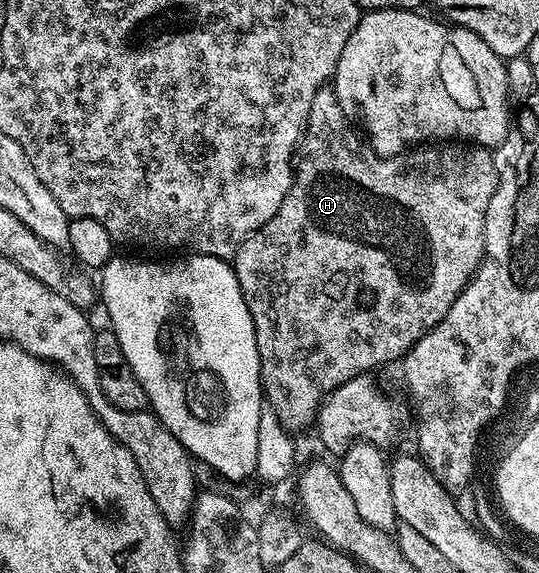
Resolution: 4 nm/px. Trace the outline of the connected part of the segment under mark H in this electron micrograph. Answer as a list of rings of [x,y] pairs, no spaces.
[[[333,86],[321,87],[306,118],[306,130],[300,140],[300,158],[296,163],[294,181],[290,184],[276,217],[272,217],[272,221],[265,223],[260,230],[252,232],[239,245],[232,260],[234,277],[242,290],[242,301],[248,305],[250,322],[256,333],[261,394],[269,410],[276,413],[283,427],[291,433],[304,430],[309,423],[311,426],[317,420],[322,402],[337,387],[352,381],[358,375],[373,372],[373,367],[382,367],[393,359],[401,360],[407,351],[414,348],[416,341],[420,341],[422,335],[443,322],[448,309],[452,309],[458,294],[473,279],[486,254],[486,214],[498,184],[498,170],[493,154],[487,148],[450,141],[445,145],[418,145],[403,154],[386,159],[371,149],[369,142],[362,140],[361,143],[358,140],[359,132],[350,131],[350,127],[351,120],[343,113],[340,101],[334,96]]]

